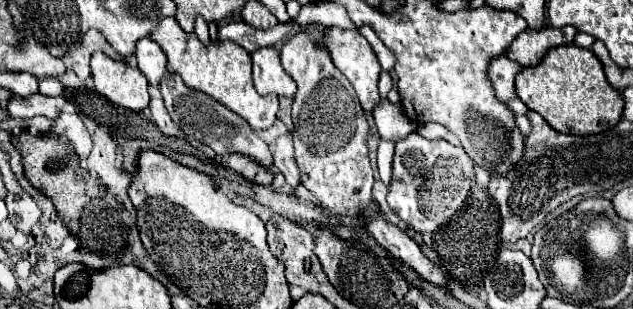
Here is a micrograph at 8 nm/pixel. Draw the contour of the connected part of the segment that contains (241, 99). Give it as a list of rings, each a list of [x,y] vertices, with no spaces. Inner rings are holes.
[[[174,17],[162,19],[162,23],[150,33],[150,37],[164,49],[168,57],[168,69],[174,73],[180,73],[184,83],[196,91],[202,91],[210,97],[214,97],[218,103],[226,105],[234,113],[238,113],[242,119],[248,121],[248,125],[254,131],[268,129],[278,111],[278,97],[276,95],[258,95],[252,85],[252,61],[250,53],[242,49],[234,41],[212,41],[208,47],[200,43],[200,39],[178,27],[178,21]]]

